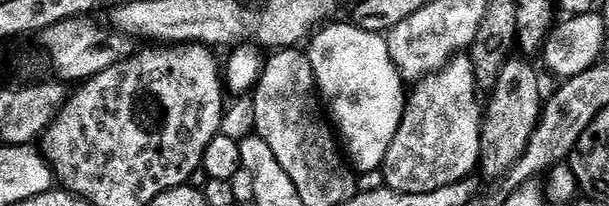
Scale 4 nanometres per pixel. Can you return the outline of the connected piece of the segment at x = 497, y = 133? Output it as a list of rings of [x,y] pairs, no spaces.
[[[514,57],[507,59],[501,68],[492,95],[494,100],[489,108],[487,105],[480,133],[480,170],[490,180],[507,175],[519,161],[538,125],[544,105],[537,72],[526,61]]]

